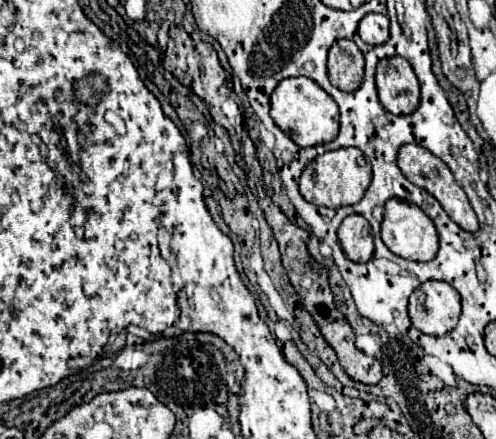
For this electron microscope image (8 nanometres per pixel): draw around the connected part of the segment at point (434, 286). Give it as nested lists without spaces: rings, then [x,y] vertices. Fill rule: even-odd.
[[[427,281],[409,299],[411,323],[425,335],[441,337],[455,329],[461,315],[461,295],[449,283]]]

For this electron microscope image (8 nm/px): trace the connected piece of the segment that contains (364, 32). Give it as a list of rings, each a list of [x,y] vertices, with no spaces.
[[[367,15],[359,23],[359,35],[369,45],[383,45],[389,41],[389,17],[387,15]]]

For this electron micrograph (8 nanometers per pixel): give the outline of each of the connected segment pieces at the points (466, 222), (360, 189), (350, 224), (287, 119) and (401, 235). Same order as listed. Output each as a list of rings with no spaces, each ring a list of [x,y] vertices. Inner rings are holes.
[[[403,145],[403,147],[399,149],[399,159],[397,159],[397,163],[399,163],[399,169],[403,171],[403,175],[405,175],[411,183],[415,183],[417,187],[421,187],[421,189],[425,189],[427,193],[431,193],[431,195],[439,201],[439,205],[445,209],[445,213],[447,213],[461,229],[465,229],[465,231],[477,231],[477,229],[479,229],[477,215],[475,215],[475,211],[473,211],[473,207],[471,207],[471,203],[469,203],[465,191],[457,185],[457,181],[453,179],[453,173],[449,171],[449,167],[447,167],[441,159],[437,159],[437,157],[435,157],[431,151],[427,151],[425,147],[419,147],[419,145]]]
[[[345,147],[337,151],[327,151],[319,155],[313,163],[309,163],[301,175],[299,189],[301,195],[315,205],[323,207],[341,207],[341,205],[355,205],[363,199],[369,183],[371,183],[371,165],[365,167],[357,165],[357,157],[361,151],[357,147]]]
[[[349,215],[339,227],[339,243],[343,253],[357,263],[367,263],[373,257],[373,233],[363,215]]]
[[[309,77],[283,79],[271,95],[271,117],[281,131],[285,131],[299,147],[315,147],[333,141],[339,133],[339,107]]]
[[[389,199],[385,205],[385,217],[381,223],[383,243],[399,257],[411,261],[431,261],[439,251],[439,235],[433,221],[415,205],[401,199]]]

